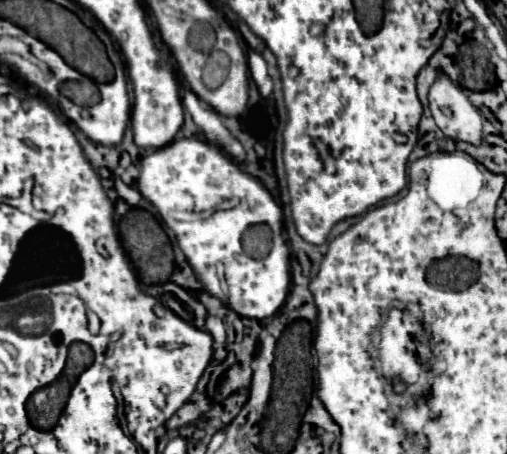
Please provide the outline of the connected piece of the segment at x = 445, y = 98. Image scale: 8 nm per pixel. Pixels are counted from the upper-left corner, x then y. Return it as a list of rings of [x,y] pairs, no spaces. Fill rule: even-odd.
[[[448,76],[436,78],[436,82],[430,86],[428,102],[436,126],[448,138],[480,146],[482,120],[460,86],[456,86]]]

